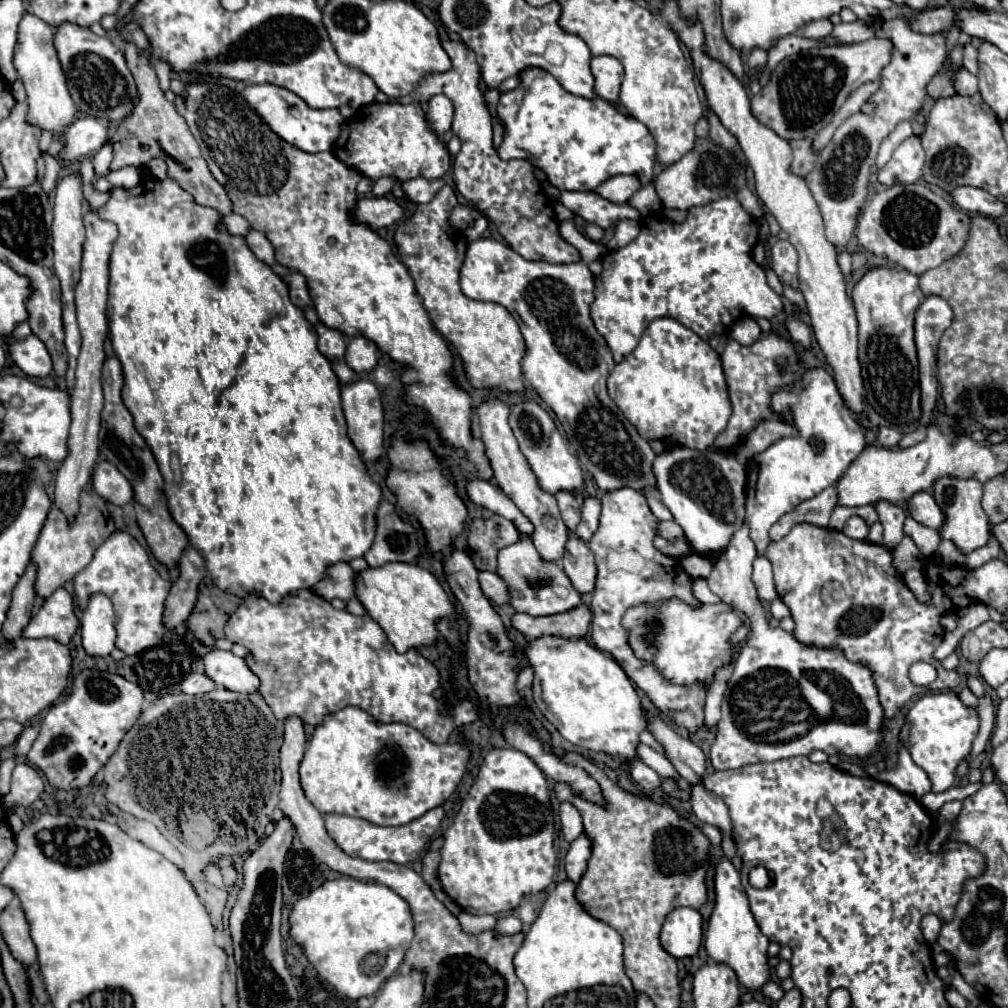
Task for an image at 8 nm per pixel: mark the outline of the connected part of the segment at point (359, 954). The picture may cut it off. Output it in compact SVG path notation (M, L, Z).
M341 877L322 883L308 897L294 903L290 935L304 947L308 961L340 995L360 999L374 995L398 971L414 937L414 925L408 903L390 887Z

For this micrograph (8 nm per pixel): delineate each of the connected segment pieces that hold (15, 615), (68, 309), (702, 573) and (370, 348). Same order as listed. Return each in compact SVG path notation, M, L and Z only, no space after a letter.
M30 563L12 593L12 605L8 609L8 617L2 627L2 637L6 641L22 637L22 629L30 623L32 607L36 603L34 579L36 579L36 567L34 567L34 563Z
M68 173L56 183L54 191L53 222L50 228L52 235L52 249L54 252L54 271L62 285L62 321L66 331L66 351L68 351L68 373L66 383L68 387L74 385L74 369L76 357L80 353L80 329L76 323L76 309L74 309L74 289L80 279L80 257L82 257L82 243L84 243L84 225L82 225L82 177L80 173Z
M690 553L686 557L680 557L682 567L686 569L686 573L694 579L706 579L712 571L712 559L708 555L700 555L700 553Z
M352 337L346 349L346 363L356 373L370 373L378 363L378 347L366 337Z

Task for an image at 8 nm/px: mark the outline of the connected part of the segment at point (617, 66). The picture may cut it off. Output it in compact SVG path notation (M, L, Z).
M600 55L600 57L592 57L590 67L594 75L594 93L610 103L616 103L624 77L622 63L610 55Z

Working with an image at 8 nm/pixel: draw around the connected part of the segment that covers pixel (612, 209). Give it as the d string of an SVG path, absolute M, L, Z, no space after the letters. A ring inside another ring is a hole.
M562 191L558 201L568 209L572 209L576 215L604 229L618 223L622 215L640 215L630 205L616 205L594 191Z

